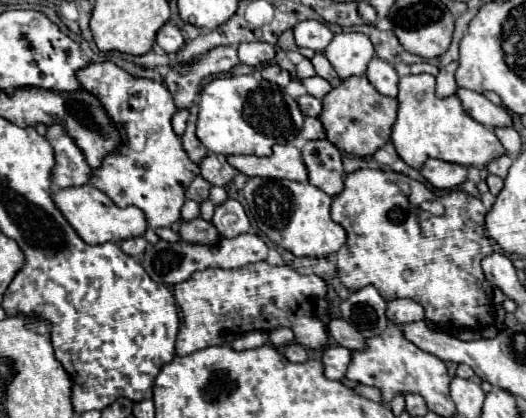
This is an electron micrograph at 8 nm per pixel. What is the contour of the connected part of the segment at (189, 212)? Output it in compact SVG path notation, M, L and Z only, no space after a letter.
M187 200L181 208L181 220L189 222L189 220L195 220L197 216L201 216L201 204L195 200Z

